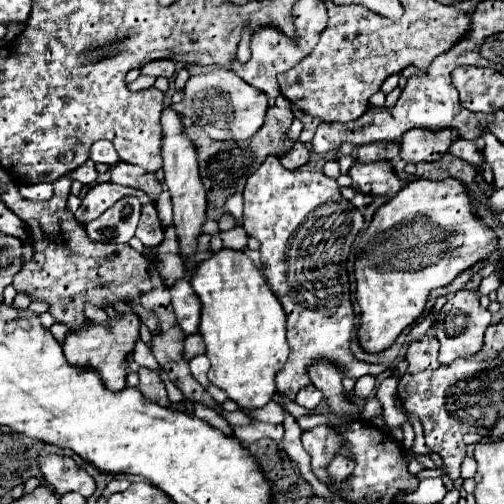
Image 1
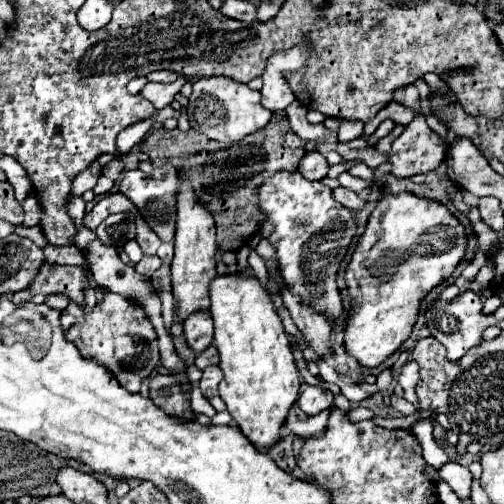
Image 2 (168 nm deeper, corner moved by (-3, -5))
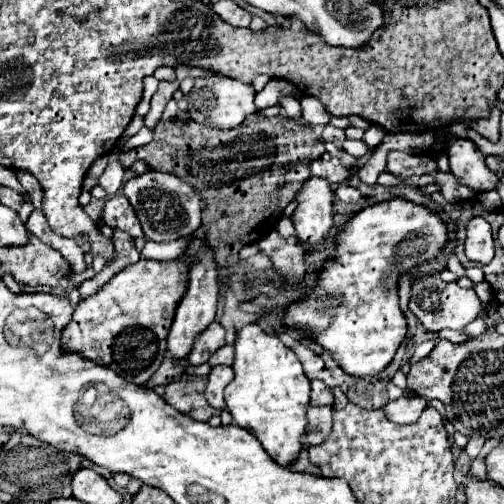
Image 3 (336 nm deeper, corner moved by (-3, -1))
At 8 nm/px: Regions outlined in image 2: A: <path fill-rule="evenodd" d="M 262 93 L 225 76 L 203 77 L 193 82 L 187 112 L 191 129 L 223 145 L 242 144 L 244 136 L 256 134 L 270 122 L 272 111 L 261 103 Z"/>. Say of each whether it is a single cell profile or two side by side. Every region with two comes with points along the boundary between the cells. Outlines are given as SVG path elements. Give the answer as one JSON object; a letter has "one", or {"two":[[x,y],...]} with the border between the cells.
{"A":"one"}

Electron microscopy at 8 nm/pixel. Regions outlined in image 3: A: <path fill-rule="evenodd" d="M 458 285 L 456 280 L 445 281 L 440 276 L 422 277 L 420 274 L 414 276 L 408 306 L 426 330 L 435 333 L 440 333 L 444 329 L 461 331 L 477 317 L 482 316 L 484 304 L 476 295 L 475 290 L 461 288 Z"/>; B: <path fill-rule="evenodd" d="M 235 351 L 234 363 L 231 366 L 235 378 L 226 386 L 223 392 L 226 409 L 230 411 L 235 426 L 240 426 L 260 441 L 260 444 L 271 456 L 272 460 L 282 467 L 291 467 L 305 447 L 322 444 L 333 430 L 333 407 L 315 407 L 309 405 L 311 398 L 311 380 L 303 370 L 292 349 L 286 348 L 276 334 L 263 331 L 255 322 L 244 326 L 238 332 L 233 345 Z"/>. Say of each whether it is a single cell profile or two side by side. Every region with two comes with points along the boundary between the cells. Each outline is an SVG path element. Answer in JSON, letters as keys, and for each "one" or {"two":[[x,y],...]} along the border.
{"A":"one","B":{"two":[[309,405],[306,410],[306,430],[302,437],[304,447]]}}

